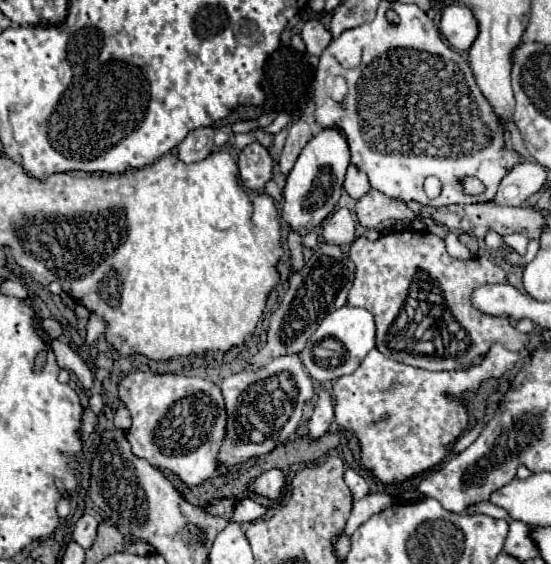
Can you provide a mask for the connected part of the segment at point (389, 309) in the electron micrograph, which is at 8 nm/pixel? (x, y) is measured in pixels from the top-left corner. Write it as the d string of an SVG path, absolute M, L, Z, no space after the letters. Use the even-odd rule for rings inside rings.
M403 229L385 233L377 241L357 237L349 249L349 259L353 259L357 267L355 281L349 291L349 305L363 307L375 315L377 349L391 359L429 371L453 371L479 363L485 351L489 351L491 343L495 341L503 343L511 351L523 351L529 341L527 333L519 333L515 327L511 327L509 319L493 317L475 309L471 293L477 287L491 283L507 283L507 273L499 265L491 263L487 257L473 257L467 261L455 259L447 253L445 241L441 237L433 233L417 233L411 229ZM413 283L415 283L415 301L405 301Z

